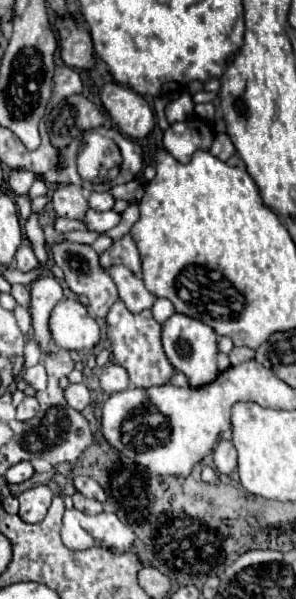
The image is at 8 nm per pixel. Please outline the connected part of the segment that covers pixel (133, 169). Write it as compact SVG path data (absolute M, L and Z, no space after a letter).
M100 130L100 132L106 138L116 142L116 146L120 148L122 158L124 158L120 176L116 178L116 184L124 184L124 182L134 180L142 172L142 150L140 150L140 146L134 140L130 140L124 134L120 134L118 130Z

